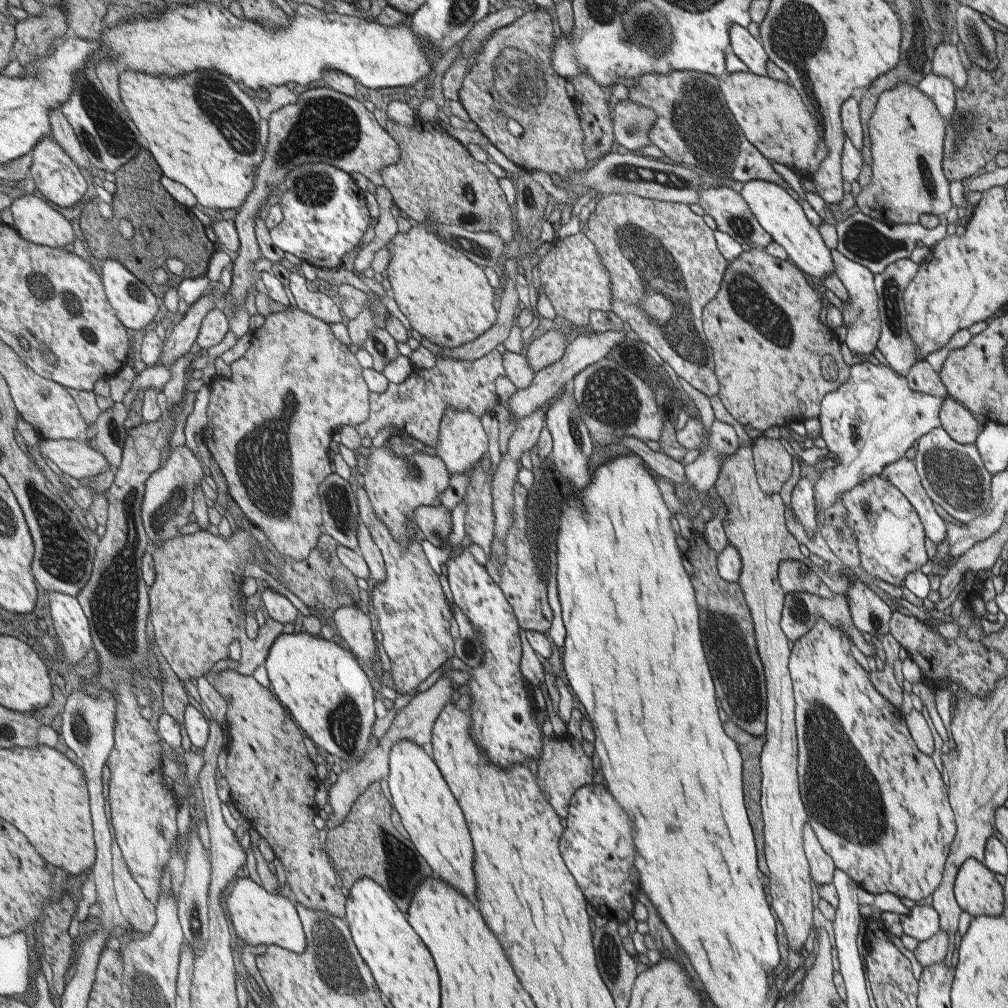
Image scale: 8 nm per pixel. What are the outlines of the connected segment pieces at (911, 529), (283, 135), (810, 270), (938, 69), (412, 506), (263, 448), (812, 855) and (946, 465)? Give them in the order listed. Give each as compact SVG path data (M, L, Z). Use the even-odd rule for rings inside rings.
M879 475L862 479L855 489L843 493L840 500L858 548L860 566L872 578L899 587L909 572L925 565L928 559L923 540L926 536L921 522L911 504L887 479Z
M315 88L307 90L301 94L299 100L295 104L288 104L274 112L269 120L269 142L265 148L265 159L260 165L257 172L257 181L252 190L252 194L241 206L239 213L235 215L236 227L240 236L241 248L238 251L238 257L233 264L233 279L230 291L230 298L223 306L224 313L229 317L236 311L236 306L245 306L249 293L255 293L257 286L257 277L260 274L255 270L255 262L261 260L263 252L257 244L256 235L256 218L259 212L263 210L265 200L271 198L271 190L277 189L283 194L283 182L288 178L288 174L295 168L310 163L331 164L337 168L343 169L345 172L359 172L363 174L367 180L370 180L375 186L383 185L383 180L379 176L379 170L389 165L394 165L399 158L399 150L397 144L391 140L391 134L385 134L385 130L375 122L375 118L371 116L371 112L367 112L363 108L361 102L357 102L357 98L346 96L344 93L335 91L331 88Z
M749 180L736 187L760 227L785 250L791 264L819 282L834 272L832 254L823 246L817 228L807 222L801 206L783 188L764 180Z
M936 46L931 56L931 73L947 78L955 88L966 86L966 71L961 65L956 46Z
M370 446L364 450L364 455L367 464L360 486L367 493L377 519L385 524L391 537L405 546L407 539L415 538L414 511L419 506L439 506L439 493L447 488L450 474L439 457L421 453L419 449L411 455L395 457L385 446L377 449Z
M293 304L293 309L275 312L265 318L265 323L253 333L252 345L247 349L245 355L231 364L231 371L232 375L229 379L217 378L213 382L213 390L211 390L213 395L208 410L209 428L205 430L204 442L209 444L209 448L215 456L214 460L218 463L227 480L228 490L232 498L237 504L241 504L245 517L249 516L247 518L249 522L257 524L265 532L269 542L277 544L277 550L275 550L277 554L285 555L297 561L307 561L311 557L311 550L318 547L321 535L324 534L321 530L323 514L321 514L319 487L321 487L322 482L328 479L330 474L334 473L334 468L331 468L331 456L329 456L333 436L344 426L364 423L368 419L367 412L370 412L370 396L367 396L367 386L361 378L361 366L357 364L349 346L337 340L337 336L333 334L328 322L299 309Z
M805 824L802 832L803 850L808 862L810 877L817 885L832 882L834 862L832 858L821 848L813 829Z
M938 426L920 436L914 447L915 457L912 461L919 475L921 487L928 498L960 523L969 523L981 516L989 501L992 474L984 467L976 446L959 444Z

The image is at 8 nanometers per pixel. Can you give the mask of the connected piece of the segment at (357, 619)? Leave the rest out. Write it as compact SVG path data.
M349 605L337 608L332 619L339 635L353 651L353 656L363 664L371 664L377 653L369 616L357 606Z

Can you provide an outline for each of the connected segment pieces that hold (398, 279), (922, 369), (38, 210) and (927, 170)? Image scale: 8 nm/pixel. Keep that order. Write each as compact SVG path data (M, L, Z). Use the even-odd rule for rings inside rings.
M413 222L411 230L397 232L396 239L389 243L389 294L420 336L439 347L455 348L475 340L494 324L493 288L477 264L429 231L425 224Z
M924 359L915 361L915 364L904 375L907 386L913 392L922 392L931 396L946 398L946 388L931 365Z
M25 194L14 199L10 209L15 217L14 227L27 240L52 247L75 242L75 230L71 222L49 202L33 194Z
M899 84L893 89L879 95L874 111L869 118L868 132L871 144L871 181L861 188L854 203L859 212L871 218L879 218L887 224L917 224L921 214L934 214L938 218L945 216L951 208L949 201L949 181L941 172L944 131L947 124L940 115L933 100L919 92L916 86ZM869 198L873 198L873 209L863 210L863 202L869 206Z

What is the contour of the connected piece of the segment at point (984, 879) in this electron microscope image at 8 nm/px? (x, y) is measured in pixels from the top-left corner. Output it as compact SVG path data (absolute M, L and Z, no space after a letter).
M967 859L958 868L953 886L957 906L974 916L999 916L1004 910L1004 892L993 871L975 859Z

